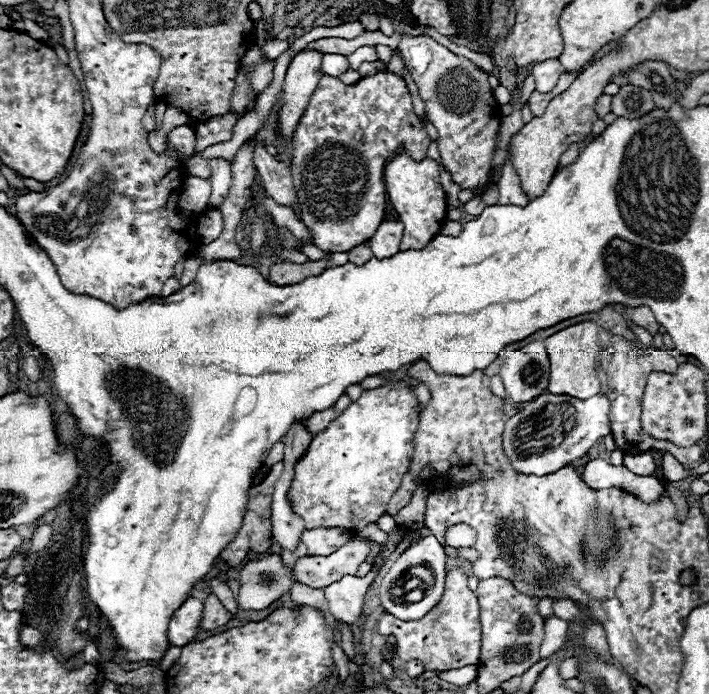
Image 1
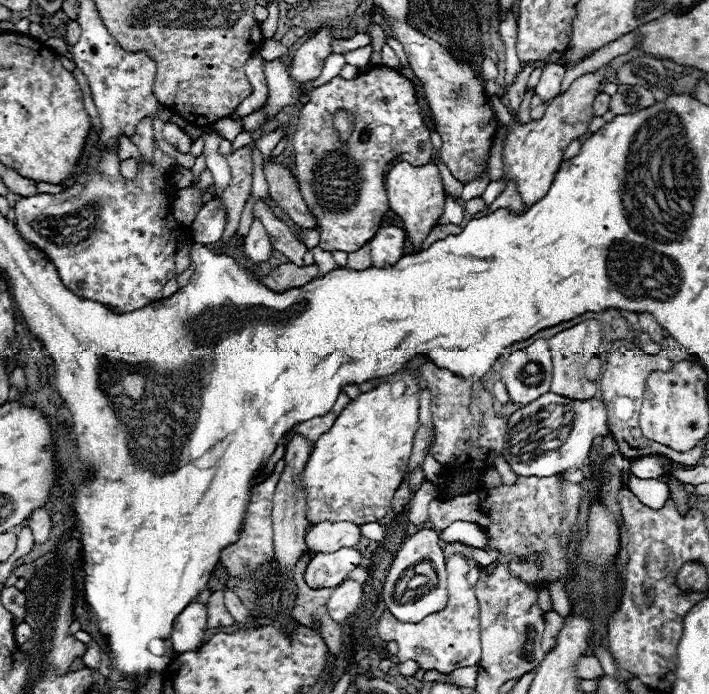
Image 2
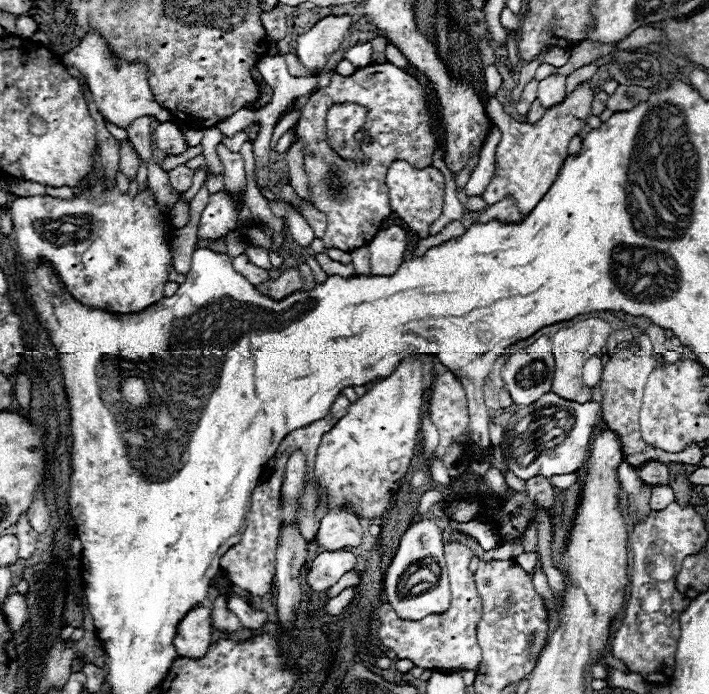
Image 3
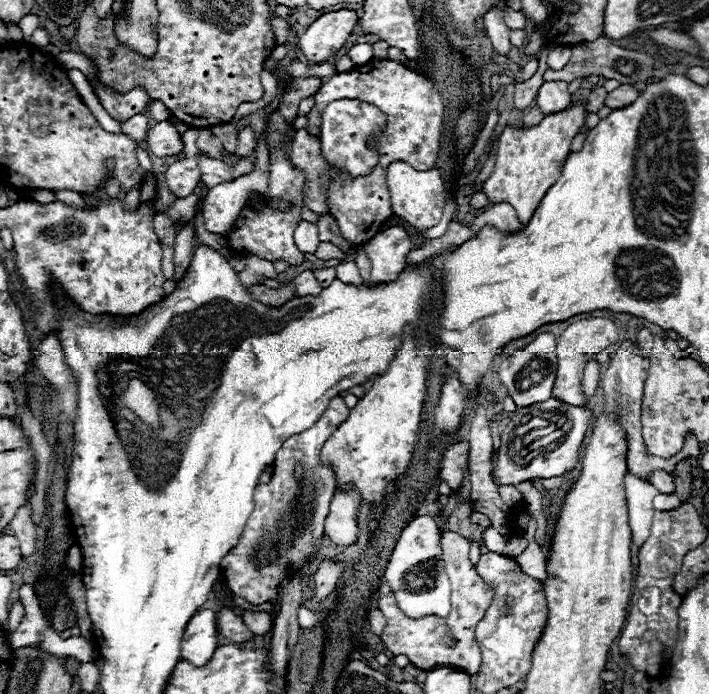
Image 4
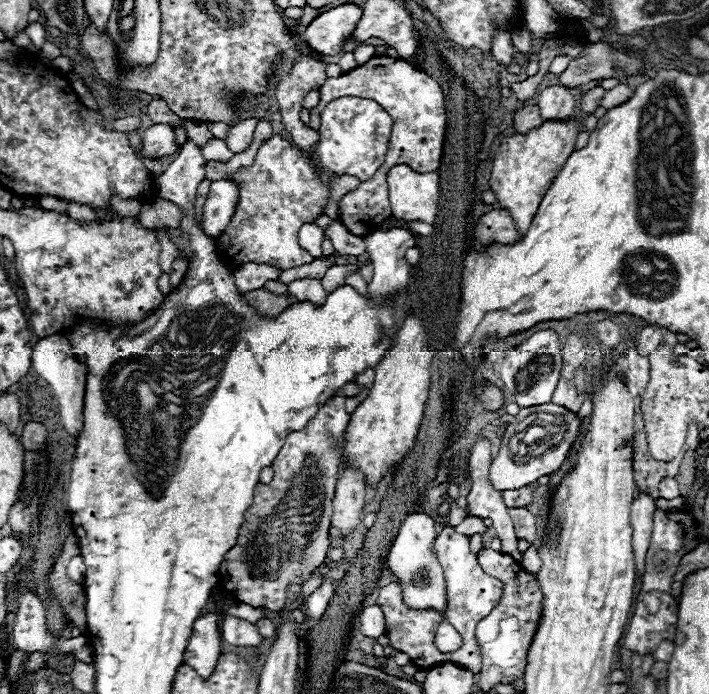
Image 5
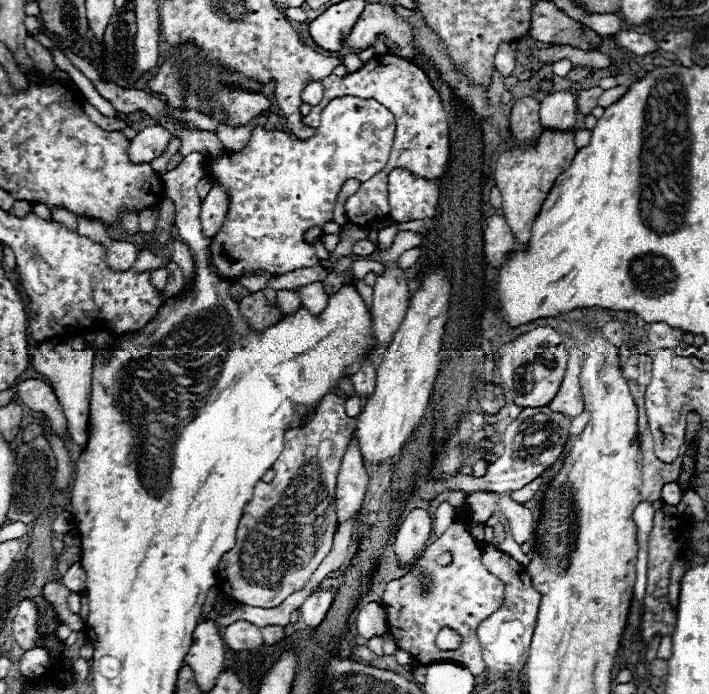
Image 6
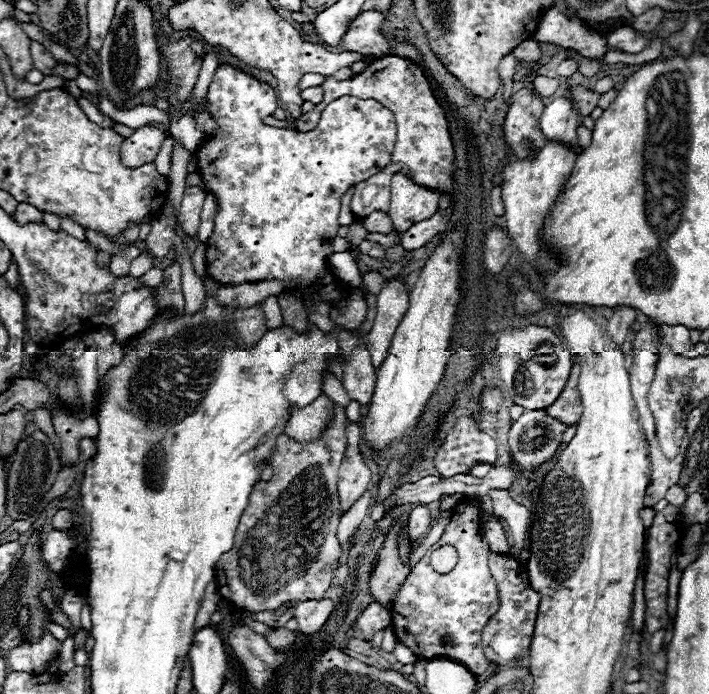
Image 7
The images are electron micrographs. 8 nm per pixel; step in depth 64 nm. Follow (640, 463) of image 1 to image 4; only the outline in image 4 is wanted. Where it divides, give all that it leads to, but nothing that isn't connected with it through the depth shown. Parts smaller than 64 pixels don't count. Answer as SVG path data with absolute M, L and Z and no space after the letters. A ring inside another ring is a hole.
M654 470L654 472L650 472L648 482L654 484L660 492L674 492L674 480L672 480L672 476L670 476L668 472L664 472L664 470Z

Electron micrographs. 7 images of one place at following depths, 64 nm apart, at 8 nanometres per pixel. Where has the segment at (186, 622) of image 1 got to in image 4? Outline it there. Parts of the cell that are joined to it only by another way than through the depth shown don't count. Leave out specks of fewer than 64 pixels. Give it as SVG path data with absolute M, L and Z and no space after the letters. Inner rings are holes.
M198 610L184 628L182 634L182 658L194 666L202 666L210 660L216 642L216 614L212 610Z

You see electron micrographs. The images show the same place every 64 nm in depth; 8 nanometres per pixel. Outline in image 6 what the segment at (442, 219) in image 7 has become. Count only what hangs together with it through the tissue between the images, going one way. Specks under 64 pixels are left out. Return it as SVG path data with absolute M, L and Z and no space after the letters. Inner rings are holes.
M372 230L368 234L368 238L372 244L378 246L378 254L382 258L382 266L384 266L384 274L376 278L376 284L372 286L372 316L374 316L374 336L376 336L376 344L378 344L378 352L384 354L386 346L390 344L394 332L398 330L406 310L408 310L408 302L410 302L410 292L408 292L408 278L404 276L404 270L398 266L398 258L402 252L410 250L410 248L416 248L420 246L422 242L422 236L420 234L414 234L414 232L408 232L408 230L400 230L392 242L390 248L380 248L378 244L378 230Z

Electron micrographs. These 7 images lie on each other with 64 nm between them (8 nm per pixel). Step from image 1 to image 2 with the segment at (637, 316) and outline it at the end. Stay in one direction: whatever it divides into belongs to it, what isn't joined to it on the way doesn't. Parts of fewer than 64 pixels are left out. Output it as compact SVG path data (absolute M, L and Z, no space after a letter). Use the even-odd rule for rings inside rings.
M638 312L638 322L640 322L642 330L648 332L650 338L652 338L656 344L660 344L660 340L664 338L664 336L662 336L662 330L664 330L664 328L654 320L654 316L648 314L648 312Z

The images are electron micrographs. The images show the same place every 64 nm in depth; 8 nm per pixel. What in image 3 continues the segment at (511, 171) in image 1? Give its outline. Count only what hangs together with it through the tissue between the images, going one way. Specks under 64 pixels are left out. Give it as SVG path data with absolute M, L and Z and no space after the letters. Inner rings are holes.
M506 196L504 200L488 206L486 212L482 212L480 222L488 222L488 220L492 220L492 218L500 218L500 220L504 220L504 222L520 222L524 216L522 216L522 212L518 210L514 198L512 198L512 196Z

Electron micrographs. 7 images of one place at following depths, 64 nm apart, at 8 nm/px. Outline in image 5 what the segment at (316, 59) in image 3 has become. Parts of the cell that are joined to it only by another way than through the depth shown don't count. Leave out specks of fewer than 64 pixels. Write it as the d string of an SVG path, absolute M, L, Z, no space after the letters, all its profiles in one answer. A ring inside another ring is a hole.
M354 4L332 8L310 22L310 26L304 30L304 40L316 56L336 56L350 40L360 16L362 10Z

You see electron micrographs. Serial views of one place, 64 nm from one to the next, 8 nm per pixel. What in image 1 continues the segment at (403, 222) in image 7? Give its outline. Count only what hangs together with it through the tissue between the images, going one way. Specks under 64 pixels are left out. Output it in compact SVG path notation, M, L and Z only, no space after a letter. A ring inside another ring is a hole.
M406 152L394 156L384 166L384 182L386 192L392 208L398 212L400 220L404 222L404 238L400 248L402 250L422 250L428 242L440 232L446 222L446 194L440 184L440 166L432 158L424 158L420 162L412 160Z

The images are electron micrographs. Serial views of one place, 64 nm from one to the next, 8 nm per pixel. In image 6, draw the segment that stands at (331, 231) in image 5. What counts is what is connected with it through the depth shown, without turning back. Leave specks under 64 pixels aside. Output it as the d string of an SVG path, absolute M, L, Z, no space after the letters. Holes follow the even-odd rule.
M358 240L352 246L352 254L358 254L358 256L368 256L368 254L374 254L374 252L376 252L376 246L368 240Z

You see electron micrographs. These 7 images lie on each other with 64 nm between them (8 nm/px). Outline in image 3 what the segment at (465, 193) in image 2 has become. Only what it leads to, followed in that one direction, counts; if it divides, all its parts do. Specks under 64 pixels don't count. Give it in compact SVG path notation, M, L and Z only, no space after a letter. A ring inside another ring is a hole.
M492 126L488 138L486 138L486 144L480 152L480 160L478 160L478 166L476 170L472 172L464 192L468 198L472 196L482 196L486 186L490 184L492 180L492 174L494 174L494 158L496 158L496 146L500 142L500 130L496 126Z

